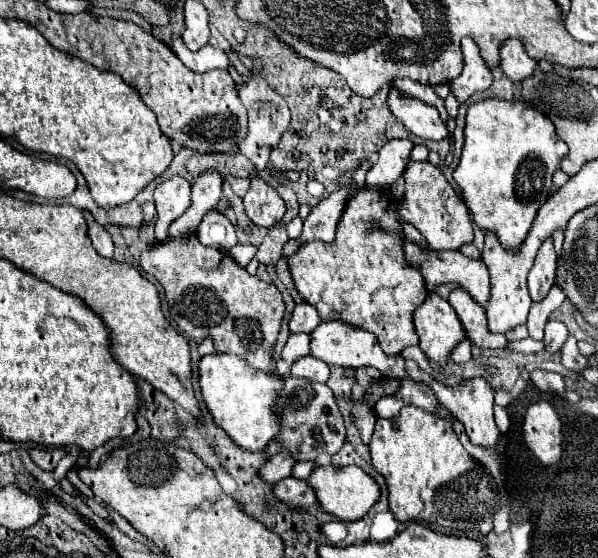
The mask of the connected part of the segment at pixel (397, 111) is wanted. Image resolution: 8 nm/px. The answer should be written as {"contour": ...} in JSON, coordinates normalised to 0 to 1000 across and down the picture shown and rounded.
{"contour":[[[654,159],[651,167],[651,192],[657,206],[694,242],[707,249],[744,249],[751,246],[744,217],[734,210],[734,199],[724,188],[714,188],[701,177],[671,174],[664,159]]]}

